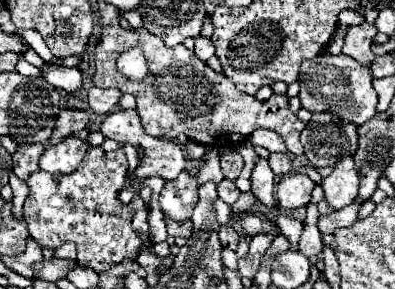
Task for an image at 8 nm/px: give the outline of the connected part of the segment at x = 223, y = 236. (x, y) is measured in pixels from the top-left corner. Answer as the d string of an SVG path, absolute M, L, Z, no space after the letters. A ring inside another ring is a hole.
M223 225L221 229L219 229L219 241L221 241L221 245L225 247L225 249L237 249L237 243L239 243L239 233L231 227L231 225Z

